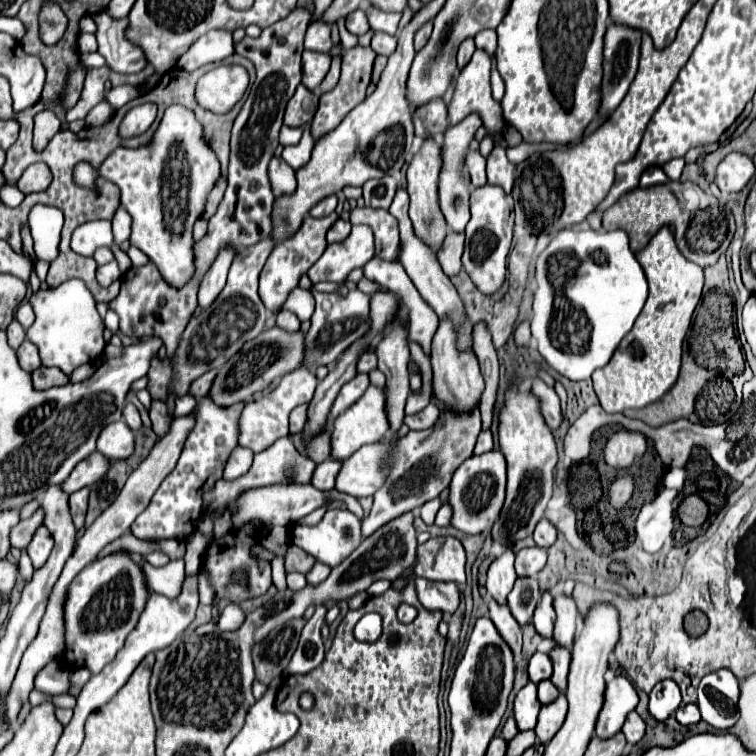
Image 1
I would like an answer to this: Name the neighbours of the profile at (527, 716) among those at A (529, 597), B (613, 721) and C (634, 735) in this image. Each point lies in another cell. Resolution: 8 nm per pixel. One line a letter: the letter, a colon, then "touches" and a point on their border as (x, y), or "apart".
A: apart
B: apart
C: apart

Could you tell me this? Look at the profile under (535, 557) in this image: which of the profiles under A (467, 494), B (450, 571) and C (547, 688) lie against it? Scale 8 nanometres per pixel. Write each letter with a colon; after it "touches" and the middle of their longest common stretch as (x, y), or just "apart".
A: apart
B: apart
C: apart

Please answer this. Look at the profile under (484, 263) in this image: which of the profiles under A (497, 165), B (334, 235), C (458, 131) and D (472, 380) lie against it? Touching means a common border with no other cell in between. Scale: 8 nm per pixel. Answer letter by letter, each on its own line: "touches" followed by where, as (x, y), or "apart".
A: touches (499, 186)
B: apart
C: touches (469, 210)
D: apart

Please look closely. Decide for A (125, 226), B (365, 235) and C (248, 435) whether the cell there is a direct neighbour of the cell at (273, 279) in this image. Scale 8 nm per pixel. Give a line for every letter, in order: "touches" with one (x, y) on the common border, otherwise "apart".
A: apart
B: touches (317, 259)
C: apart

